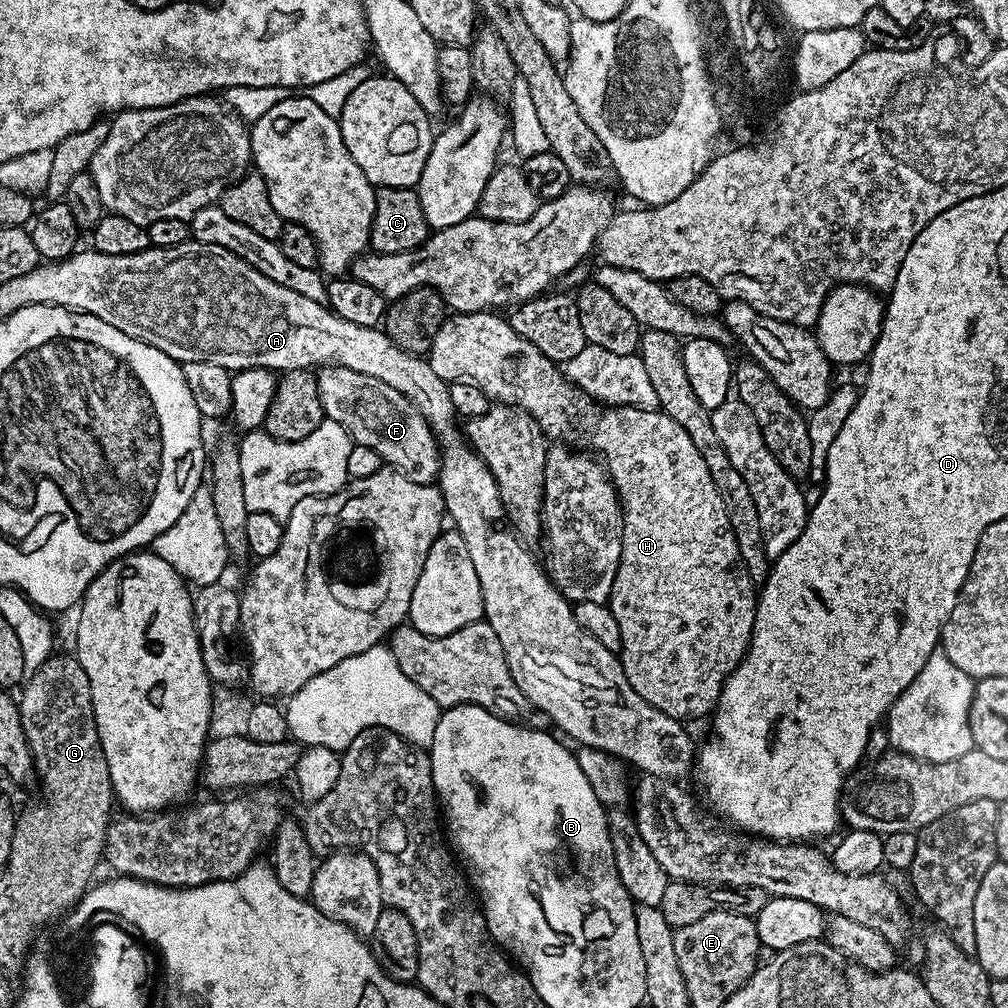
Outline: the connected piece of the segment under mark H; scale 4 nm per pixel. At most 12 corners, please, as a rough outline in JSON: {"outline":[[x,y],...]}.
{"outline":[[492,310],[434,374],[573,424],[624,509],[626,678],[688,722],[748,653],[758,588],[674,418],[601,407]]}

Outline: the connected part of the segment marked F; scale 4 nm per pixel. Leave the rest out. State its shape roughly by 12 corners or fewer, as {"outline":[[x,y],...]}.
{"outline":[[337,364],[325,417],[385,465],[431,484],[440,445],[406,394]]}

